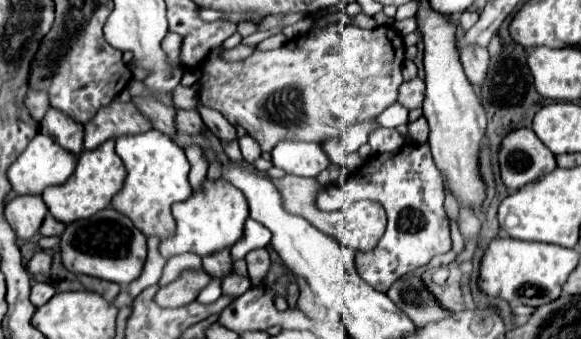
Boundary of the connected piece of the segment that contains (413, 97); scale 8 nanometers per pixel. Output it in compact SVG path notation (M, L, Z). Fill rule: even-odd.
M415 78L415 80L401 84L397 102L403 104L405 108L413 110L413 108L419 108L423 104L423 96L425 96L425 82L421 78Z

